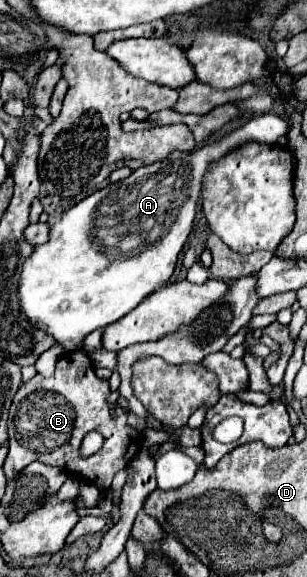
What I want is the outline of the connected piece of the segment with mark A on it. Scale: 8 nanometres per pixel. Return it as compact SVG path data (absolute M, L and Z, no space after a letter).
M276 114L254 116L244 126L228 134L214 134L202 146L196 146L188 154L178 150L164 160L134 170L126 180L108 184L106 188L90 194L88 198L66 210L58 222L52 222L50 240L42 246L36 246L24 264L18 290L22 298L22 312L66 350L82 346L82 340L90 332L106 328L108 324L120 320L124 314L134 310L150 292L168 284L176 268L176 258L192 232L208 168L242 144L274 144L284 134L288 134L288 122L284 118Z

